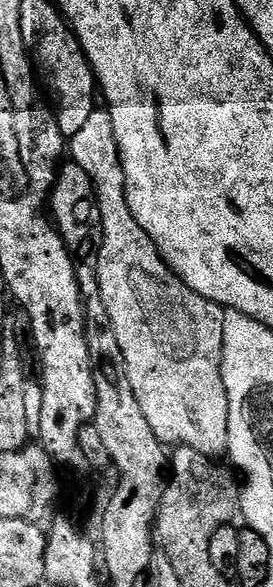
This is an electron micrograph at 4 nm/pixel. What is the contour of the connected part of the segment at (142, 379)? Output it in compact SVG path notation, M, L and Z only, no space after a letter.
M107 109L90 113L86 126L70 139L70 159L78 164L96 186L96 200L102 213L104 243L96 260L96 277L100 280L100 300L108 314L108 326L122 349L126 361L126 373L130 377L130 389L150 421L150 429L165 445L173 448L189 447L198 453L220 457L228 447L228 434L232 431L234 408L228 402L224 384L224 313L225 308L212 303L206 297L194 293L166 265L158 253L154 241L138 225L128 204L128 182L120 160L118 141L114 137L114 121Z

